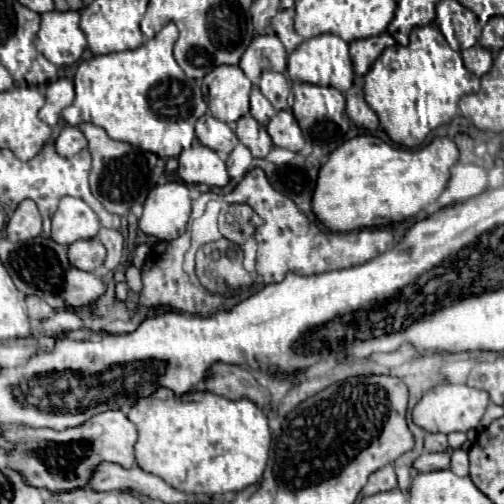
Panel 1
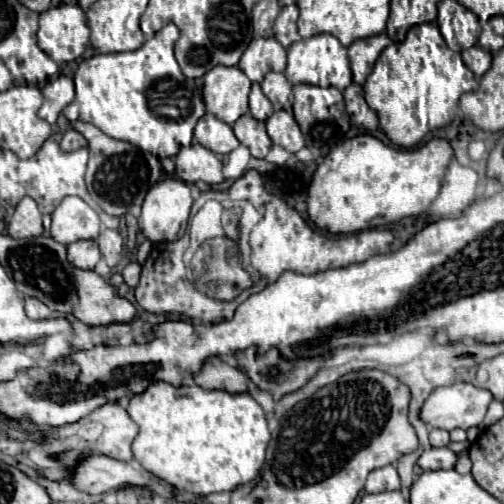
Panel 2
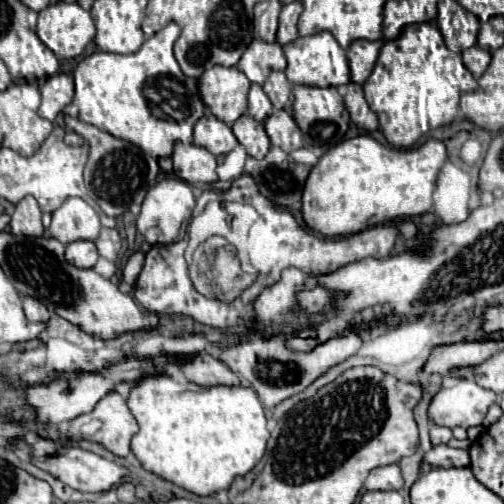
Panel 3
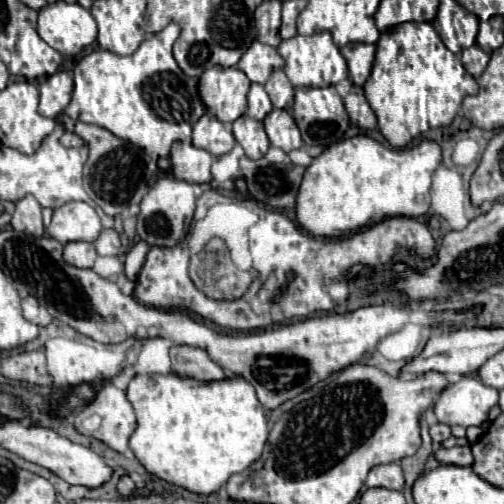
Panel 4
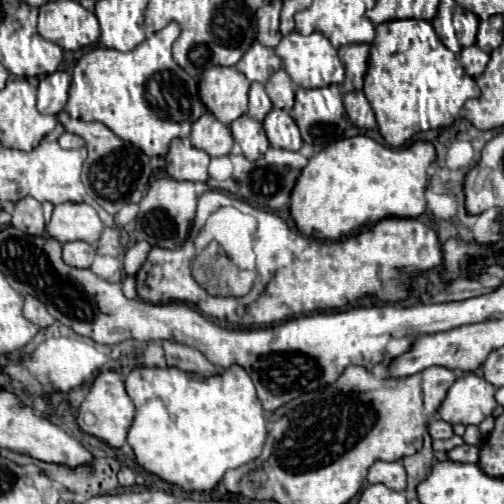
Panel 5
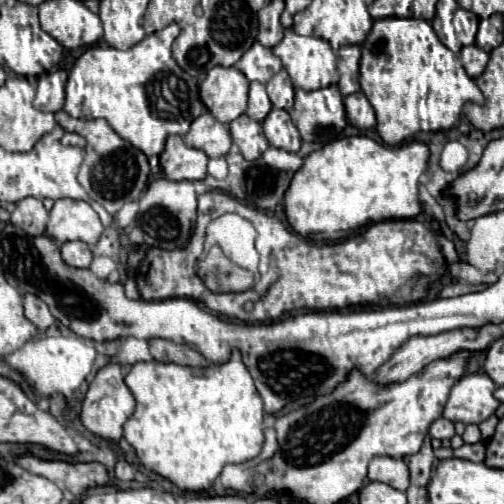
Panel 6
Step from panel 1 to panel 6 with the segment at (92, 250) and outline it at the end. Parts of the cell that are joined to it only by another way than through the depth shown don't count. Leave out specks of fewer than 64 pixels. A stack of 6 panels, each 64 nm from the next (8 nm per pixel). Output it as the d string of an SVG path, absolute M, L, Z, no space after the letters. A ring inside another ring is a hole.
M64 242L60 246L60 254L62 254L62 260L66 264L72 264L76 268L88 268L90 262L92 262L92 252L88 248L88 244L84 242Z

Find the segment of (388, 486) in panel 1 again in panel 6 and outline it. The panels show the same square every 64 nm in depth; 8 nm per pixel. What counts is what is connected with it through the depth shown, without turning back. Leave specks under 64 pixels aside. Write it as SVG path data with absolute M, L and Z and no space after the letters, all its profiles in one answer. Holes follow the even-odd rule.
M376 456L370 462L368 478L390 484L396 490L406 490L408 482L410 482L410 472L408 472L408 466L406 466L406 462L402 458Z

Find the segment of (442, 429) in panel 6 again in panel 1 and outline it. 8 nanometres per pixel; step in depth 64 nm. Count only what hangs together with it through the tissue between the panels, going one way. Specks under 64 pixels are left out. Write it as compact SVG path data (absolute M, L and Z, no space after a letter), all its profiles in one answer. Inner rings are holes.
M428 432L428 434L426 434L424 446L426 446L426 450L430 450L430 452L444 452L444 450L448 448L446 434L440 434L440 432Z

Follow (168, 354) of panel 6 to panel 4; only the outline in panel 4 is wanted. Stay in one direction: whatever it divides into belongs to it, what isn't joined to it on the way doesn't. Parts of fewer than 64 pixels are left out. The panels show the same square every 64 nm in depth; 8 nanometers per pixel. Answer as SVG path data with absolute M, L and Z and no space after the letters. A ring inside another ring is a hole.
M172 346L170 358L172 358L172 370L180 376L190 376L190 378L196 378L202 382L226 378L222 368L218 364L214 364L212 360L208 360L208 354L200 348Z

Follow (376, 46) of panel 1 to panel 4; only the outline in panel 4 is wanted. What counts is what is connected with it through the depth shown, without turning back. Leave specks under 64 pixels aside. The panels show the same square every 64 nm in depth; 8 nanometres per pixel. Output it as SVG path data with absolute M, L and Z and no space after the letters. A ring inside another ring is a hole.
M354 42L354 44L340 48L340 52L342 52L342 56L346 58L346 64L348 64L348 80L354 86L362 86L370 76L376 46Z

